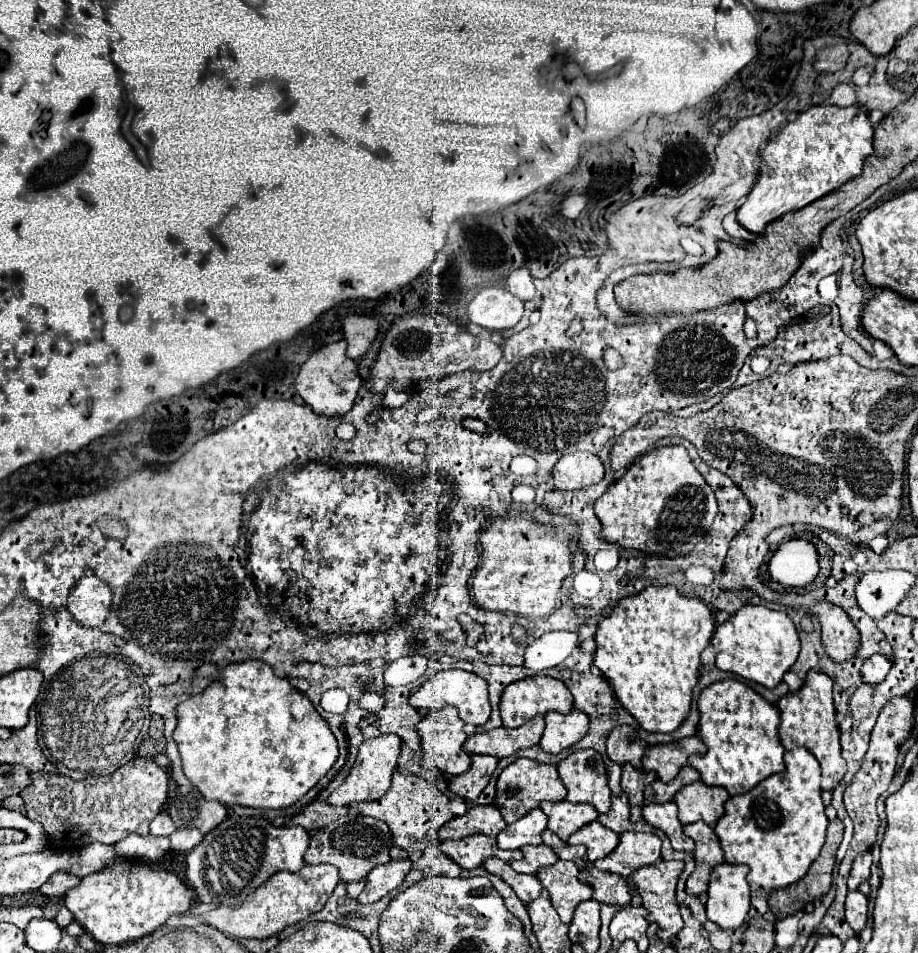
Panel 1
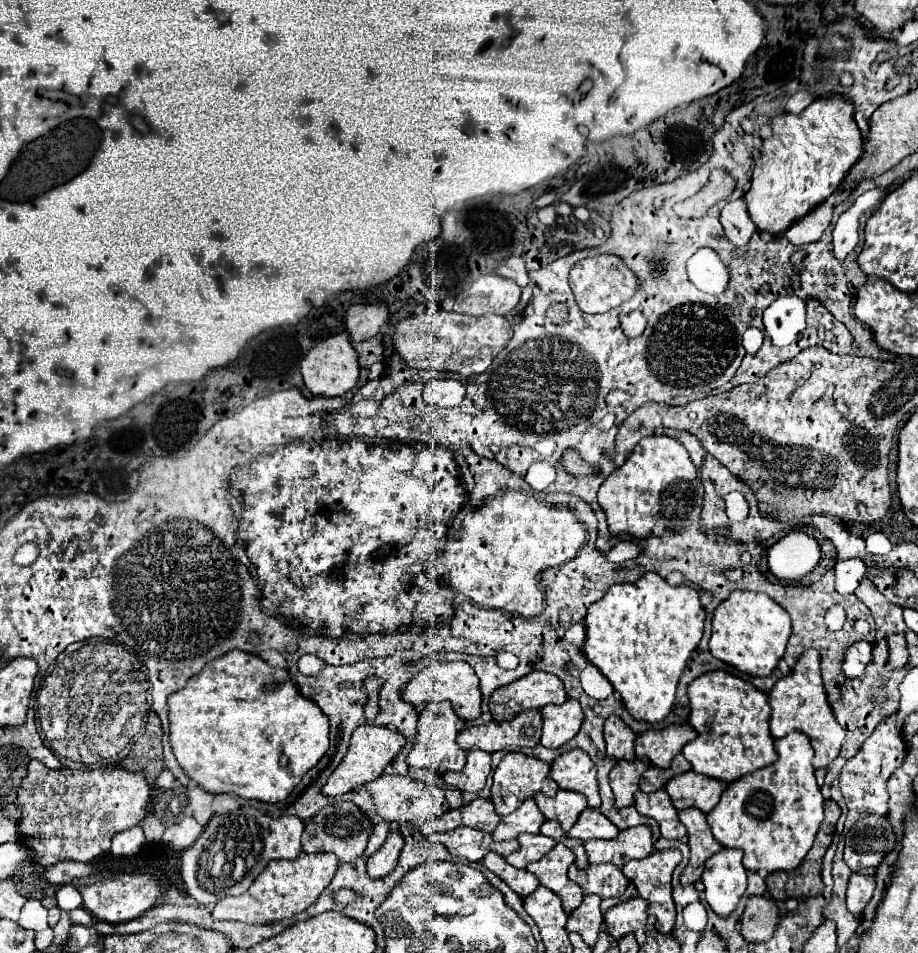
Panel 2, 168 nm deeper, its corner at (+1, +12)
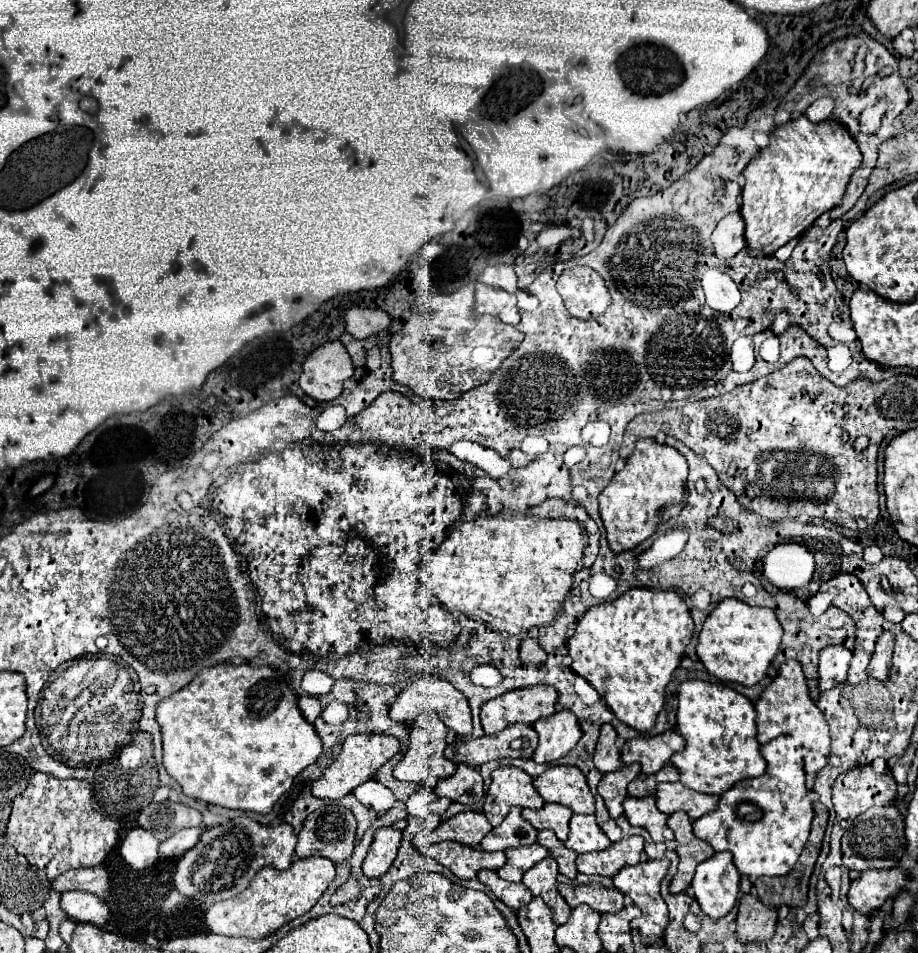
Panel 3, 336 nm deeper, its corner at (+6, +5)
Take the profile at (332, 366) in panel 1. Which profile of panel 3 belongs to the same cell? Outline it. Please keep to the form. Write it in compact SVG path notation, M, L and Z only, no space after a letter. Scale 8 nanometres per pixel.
M340 340L316 348L302 364L300 388L318 402L334 400L342 394L342 382L354 374L352 360Z

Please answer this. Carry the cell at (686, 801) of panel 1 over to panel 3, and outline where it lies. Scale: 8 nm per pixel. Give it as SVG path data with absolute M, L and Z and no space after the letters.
M680 782L658 784L654 798L660 812L672 814L682 810L690 816L690 820L698 820L700 816L712 812L712 808L716 808L720 800L716 794L700 794Z

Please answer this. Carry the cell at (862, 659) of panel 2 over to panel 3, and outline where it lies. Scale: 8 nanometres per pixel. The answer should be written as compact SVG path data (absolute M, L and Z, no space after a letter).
M826 646L820 650L818 658L818 688L822 692L834 688L836 684L846 680L848 666L852 660L852 652L840 646Z

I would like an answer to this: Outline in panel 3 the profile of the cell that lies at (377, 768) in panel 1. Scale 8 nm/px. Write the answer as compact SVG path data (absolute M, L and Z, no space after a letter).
M356 734L356 736L348 736L342 744L342 752L338 754L338 758L324 770L324 774L312 784L312 794L316 798L344 798L346 794L350 794L356 786L360 786L362 782L374 778L374 772L388 762L396 752L400 750L400 744L394 736L386 736L386 734Z

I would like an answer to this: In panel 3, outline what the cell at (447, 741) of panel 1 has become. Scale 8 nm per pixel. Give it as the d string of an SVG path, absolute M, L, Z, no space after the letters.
M424 712L420 718L416 718L414 724L412 724L412 730L410 730L408 750L406 750L404 758L392 770L394 778L402 780L402 782L422 784L428 778L440 780L440 778L452 776L452 772L456 772L456 764L452 764L450 760L446 760L446 756L444 756L446 734L448 734L448 728L444 728L444 722L434 712Z

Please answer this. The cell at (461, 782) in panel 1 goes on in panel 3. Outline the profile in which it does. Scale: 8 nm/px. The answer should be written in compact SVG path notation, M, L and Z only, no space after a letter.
M458 764L456 772L448 780L438 780L434 792L460 804L476 804L484 796L484 782L476 768Z

